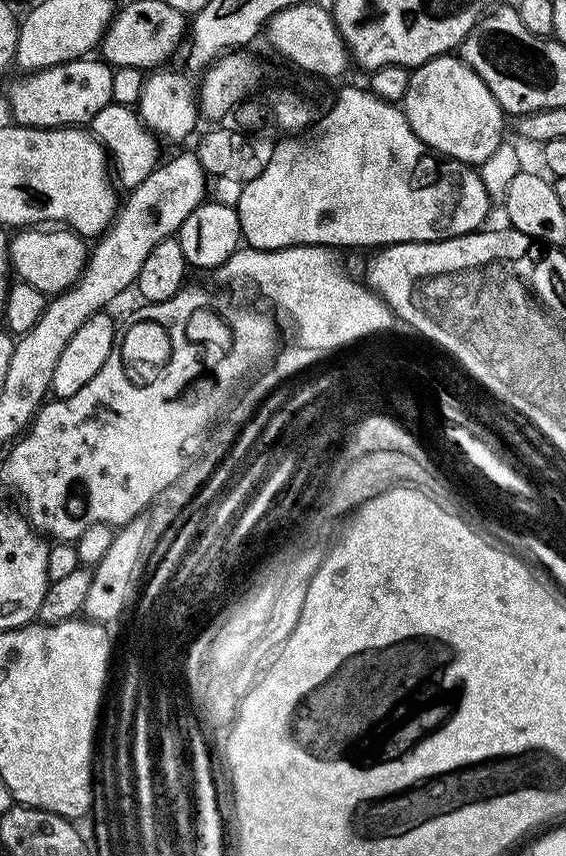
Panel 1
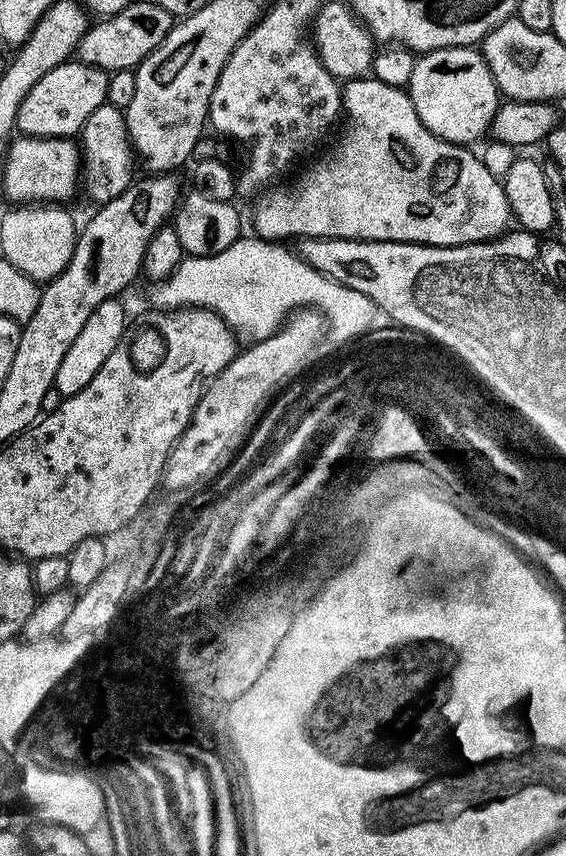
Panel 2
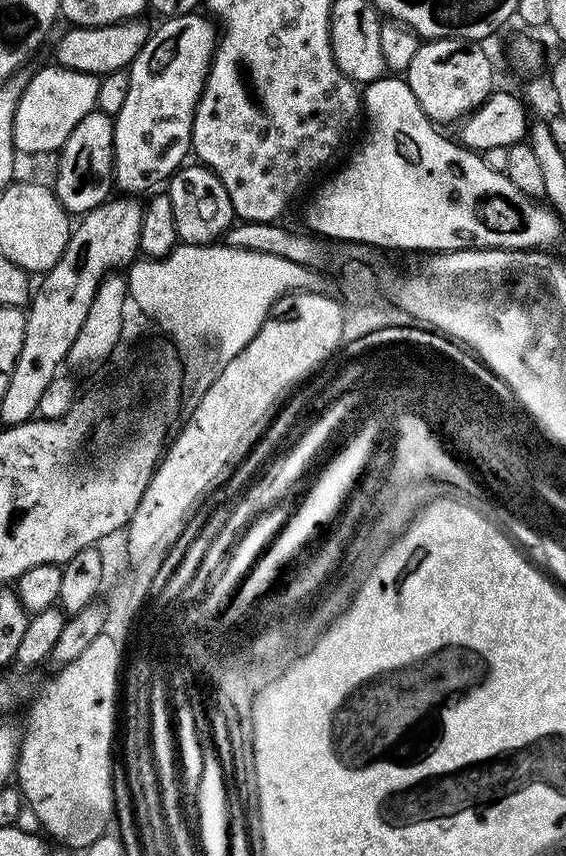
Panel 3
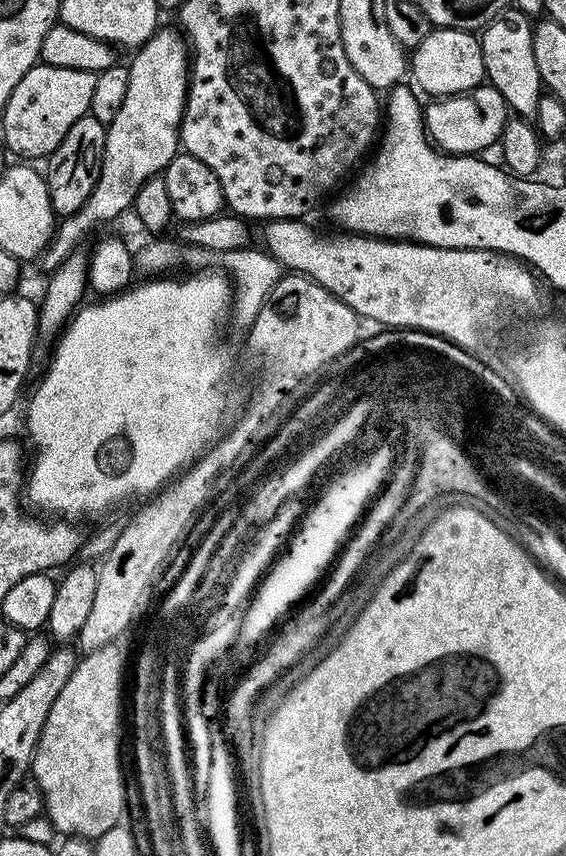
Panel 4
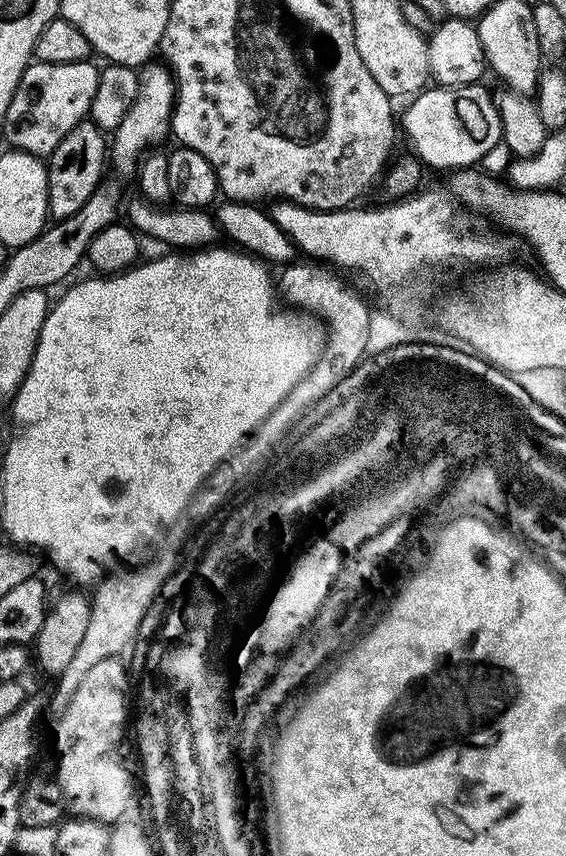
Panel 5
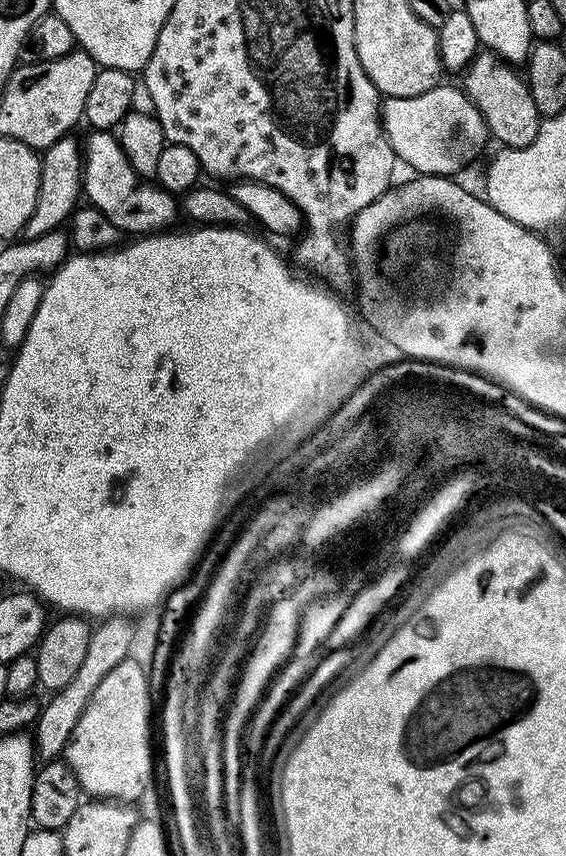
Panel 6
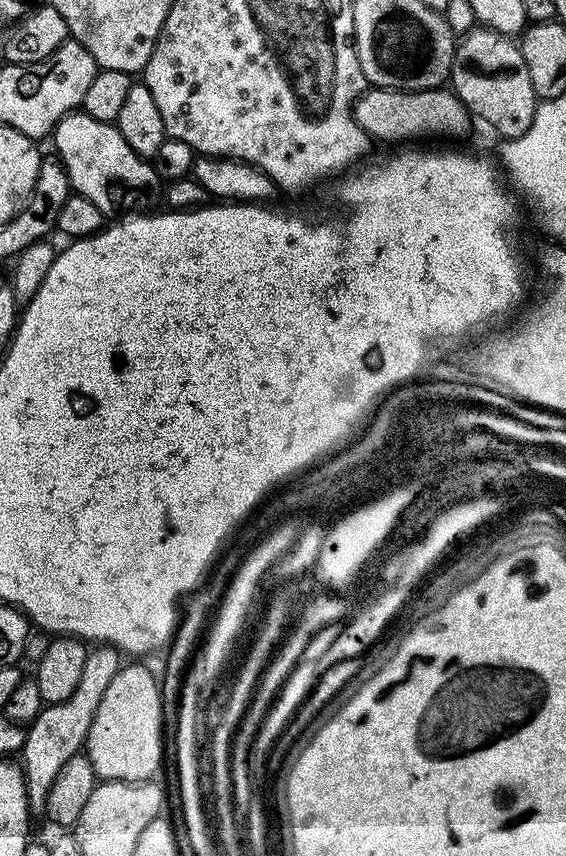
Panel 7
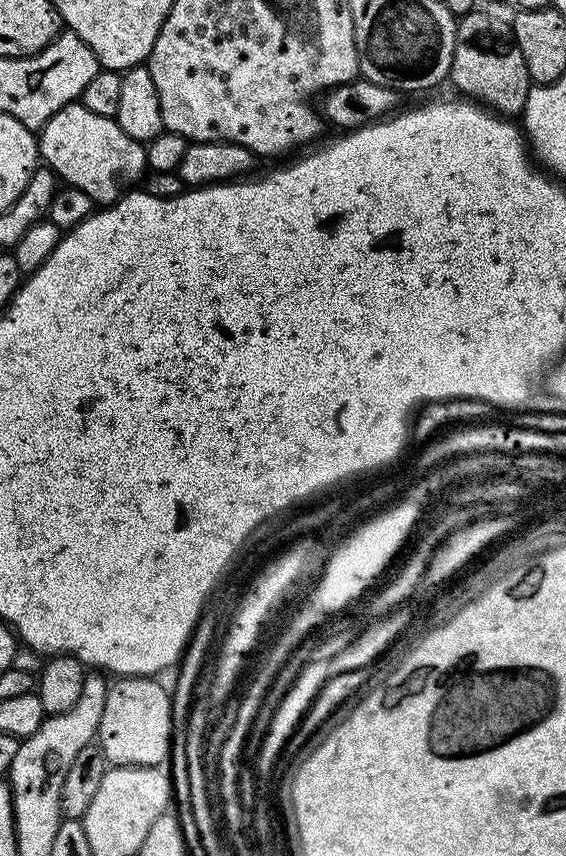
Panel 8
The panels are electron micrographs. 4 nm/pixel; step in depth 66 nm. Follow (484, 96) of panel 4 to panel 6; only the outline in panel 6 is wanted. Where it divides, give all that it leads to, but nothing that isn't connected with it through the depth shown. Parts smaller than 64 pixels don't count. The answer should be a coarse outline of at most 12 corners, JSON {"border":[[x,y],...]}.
{"border":[[463,89],[385,97],[391,149],[419,175],[453,177],[488,126]]}

